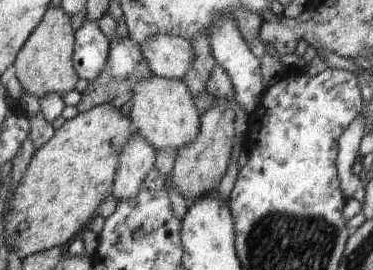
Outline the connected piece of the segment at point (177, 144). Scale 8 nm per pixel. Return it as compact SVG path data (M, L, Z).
M153 75L150 79L140 79L132 89L130 119L134 133L144 139L155 152L162 149L180 151L180 147L190 145L200 131L200 117L193 95L183 81L164 79Z

